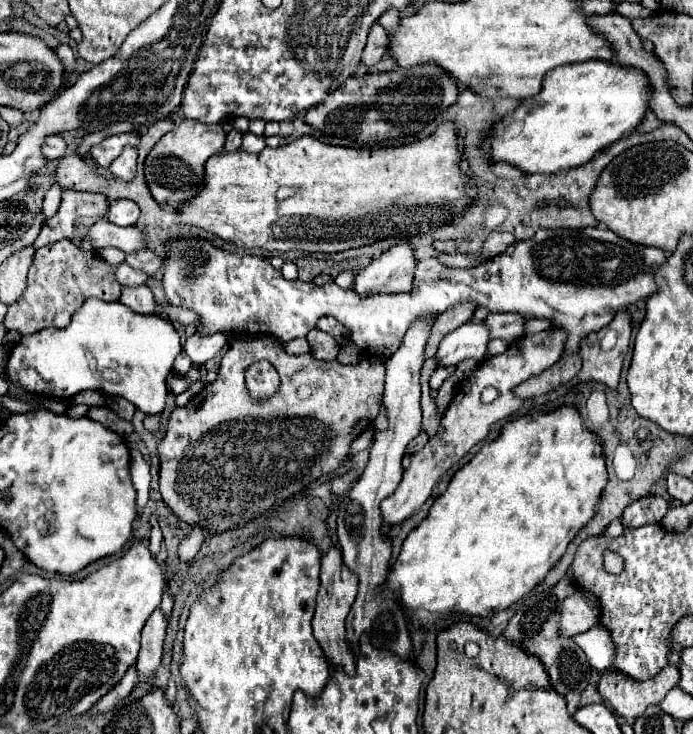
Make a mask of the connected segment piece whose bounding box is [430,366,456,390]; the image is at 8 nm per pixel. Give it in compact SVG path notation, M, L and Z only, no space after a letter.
M450 366L450 368L438 368L438 370L434 370L434 374L432 374L432 378L430 378L430 388L432 388L432 390L438 390L438 388L454 374L454 370L456 370L456 368L452 368L452 366Z

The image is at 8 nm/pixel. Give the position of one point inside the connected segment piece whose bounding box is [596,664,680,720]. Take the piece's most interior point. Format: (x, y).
(629, 698)

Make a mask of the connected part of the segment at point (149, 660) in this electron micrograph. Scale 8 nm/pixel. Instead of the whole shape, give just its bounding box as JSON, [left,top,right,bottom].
[136,608,166,678]

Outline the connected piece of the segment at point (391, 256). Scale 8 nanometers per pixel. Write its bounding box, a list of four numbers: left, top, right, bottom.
[354,244,414,294]

